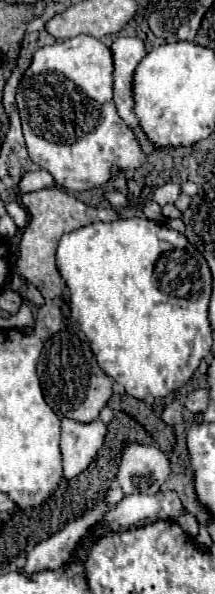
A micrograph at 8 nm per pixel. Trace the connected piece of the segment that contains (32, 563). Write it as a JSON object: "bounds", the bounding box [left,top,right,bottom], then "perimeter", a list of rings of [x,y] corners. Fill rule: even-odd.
{"bounds":[21,486,125,574],"perimeter":[[[115,486],[113,490],[107,492],[107,498],[101,500],[97,506],[93,506],[89,512],[85,512],[81,518],[69,522],[61,532],[55,536],[39,542],[29,554],[27,562],[21,568],[23,574],[37,574],[41,570],[59,570],[61,566],[67,564],[69,554],[73,548],[79,544],[79,540],[87,534],[87,530],[97,524],[105,516],[105,506],[113,508],[125,494]],[[91,524],[91,526],[89,526]]]}

